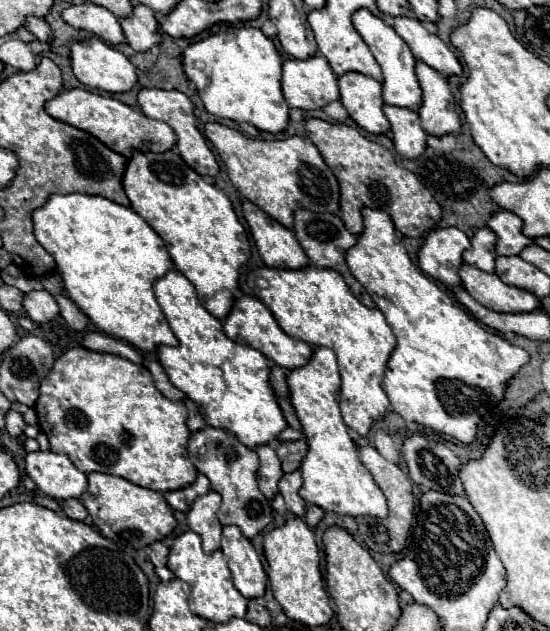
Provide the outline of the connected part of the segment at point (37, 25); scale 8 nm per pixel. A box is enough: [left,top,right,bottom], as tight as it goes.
[25,16,53,44]

